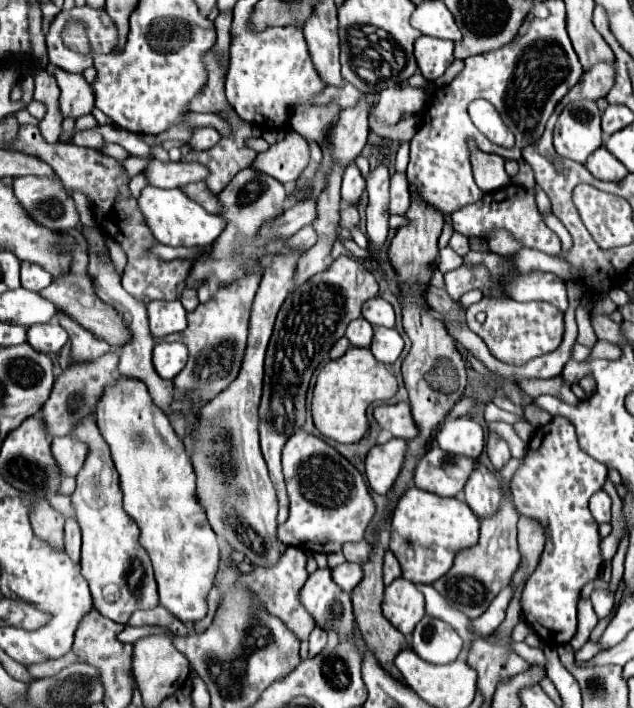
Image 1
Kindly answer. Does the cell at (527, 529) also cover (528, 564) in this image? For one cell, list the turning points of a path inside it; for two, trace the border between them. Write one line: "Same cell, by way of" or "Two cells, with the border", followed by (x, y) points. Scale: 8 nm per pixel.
Same cell, by way of (529, 547)

